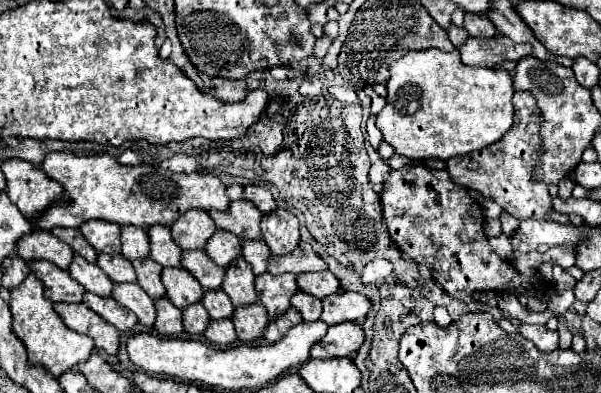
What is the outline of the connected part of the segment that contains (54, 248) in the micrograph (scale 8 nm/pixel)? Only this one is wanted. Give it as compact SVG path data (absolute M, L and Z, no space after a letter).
M32 230L16 242L16 254L24 260L48 260L62 270L68 270L74 250L46 230Z

